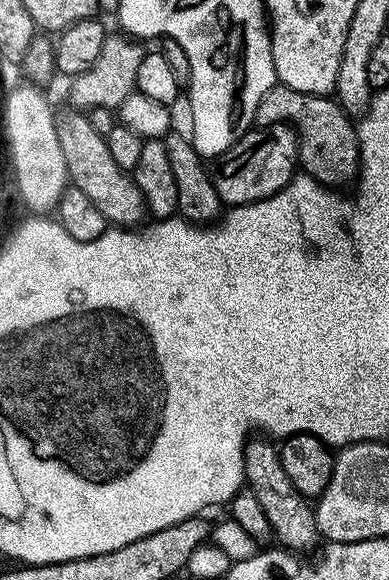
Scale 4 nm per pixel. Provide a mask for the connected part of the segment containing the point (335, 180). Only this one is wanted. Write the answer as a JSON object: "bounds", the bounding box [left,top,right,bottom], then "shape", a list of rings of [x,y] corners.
{"bounds":[256,82,361,190],"shape":[[[278,82],[263,94],[257,107],[256,123],[289,125],[297,133],[299,164],[304,175],[315,178],[326,188],[341,190],[344,184],[352,185],[358,179],[361,151],[357,145],[357,130],[336,99],[303,94],[303,90],[291,90],[291,86]]]}

